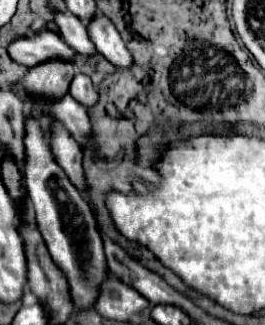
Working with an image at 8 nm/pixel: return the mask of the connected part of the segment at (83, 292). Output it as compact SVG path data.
M26 113L26 161L24 161L24 181L30 197L30 205L36 213L36 223L46 241L46 247L54 259L54 263L64 271L70 283L72 301L80 305L80 309L92 309L96 301L98 283L104 281L108 273L106 257L102 249L102 239L96 231L96 221L92 211L80 191L70 183L66 173L54 161L48 141L40 135L40 127L32 123L32 115Z

